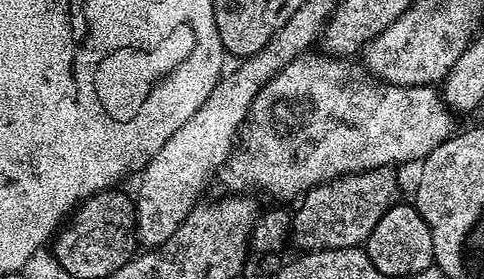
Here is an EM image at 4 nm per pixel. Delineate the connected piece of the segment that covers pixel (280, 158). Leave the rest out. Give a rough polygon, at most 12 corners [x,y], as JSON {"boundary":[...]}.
{"boundary":[[297,55],[256,93],[227,192],[297,200],[455,134],[433,86]]}

